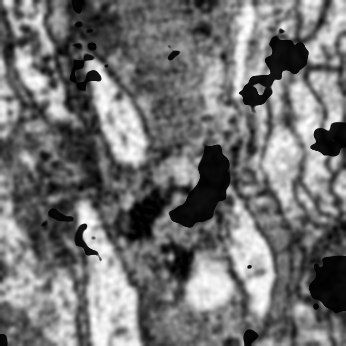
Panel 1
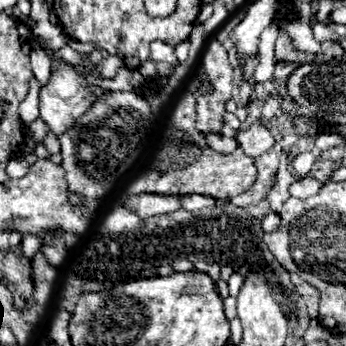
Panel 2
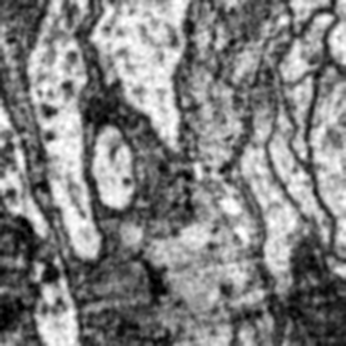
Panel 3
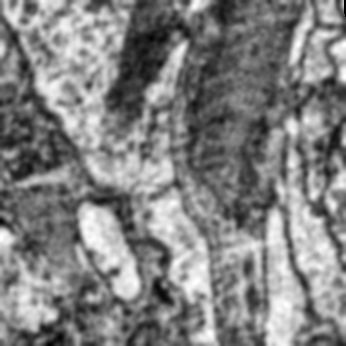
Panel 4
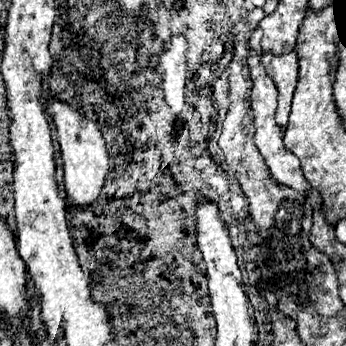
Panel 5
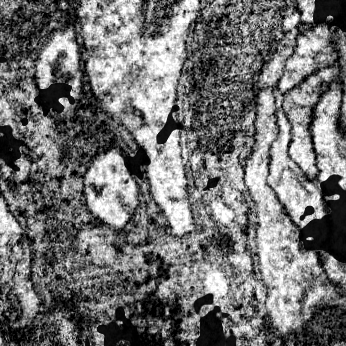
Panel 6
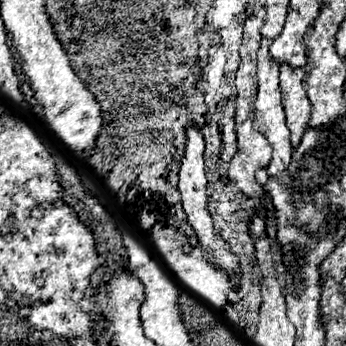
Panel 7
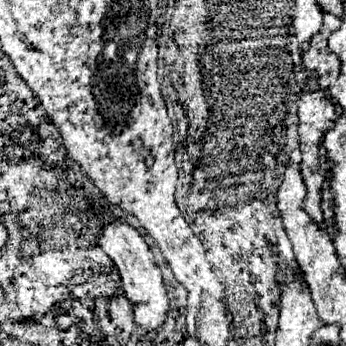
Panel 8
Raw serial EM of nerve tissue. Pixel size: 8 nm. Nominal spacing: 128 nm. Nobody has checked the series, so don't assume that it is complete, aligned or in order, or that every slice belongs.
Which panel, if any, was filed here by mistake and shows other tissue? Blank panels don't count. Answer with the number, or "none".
2

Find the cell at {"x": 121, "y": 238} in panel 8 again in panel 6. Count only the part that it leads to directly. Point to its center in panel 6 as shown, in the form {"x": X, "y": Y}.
{"x": 111, "y": 193}

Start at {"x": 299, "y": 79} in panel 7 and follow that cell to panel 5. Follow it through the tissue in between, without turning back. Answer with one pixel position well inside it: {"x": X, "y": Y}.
{"x": 283, "y": 69}

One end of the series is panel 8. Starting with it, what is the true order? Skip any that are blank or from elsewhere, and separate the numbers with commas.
8, 4, 6, 3, 5, 1, 7

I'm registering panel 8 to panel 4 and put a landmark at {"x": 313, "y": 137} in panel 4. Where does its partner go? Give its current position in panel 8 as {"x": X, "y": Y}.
{"x": 313, "y": 123}

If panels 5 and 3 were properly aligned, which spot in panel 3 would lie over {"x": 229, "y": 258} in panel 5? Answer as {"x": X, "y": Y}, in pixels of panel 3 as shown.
{"x": 245, "y": 278}

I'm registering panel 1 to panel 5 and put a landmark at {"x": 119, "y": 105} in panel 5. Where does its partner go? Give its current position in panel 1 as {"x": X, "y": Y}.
{"x": 171, "y": 104}

